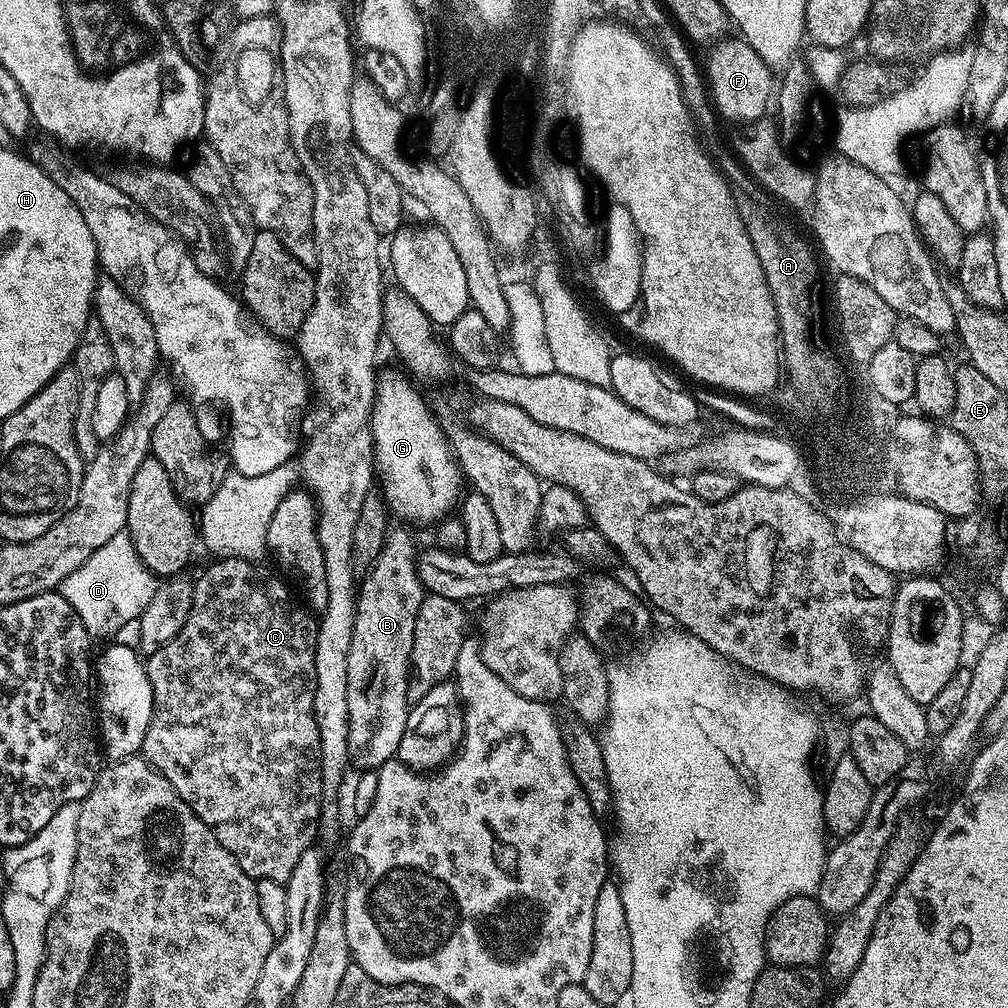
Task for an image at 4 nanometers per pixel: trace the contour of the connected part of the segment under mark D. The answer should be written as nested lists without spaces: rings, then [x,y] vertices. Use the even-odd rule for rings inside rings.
[[[123,531],[110,538],[78,570],[68,575],[61,584],[60,593],[81,618],[89,637],[106,638],[139,619],[159,583],[159,579],[141,562],[127,531]]]

